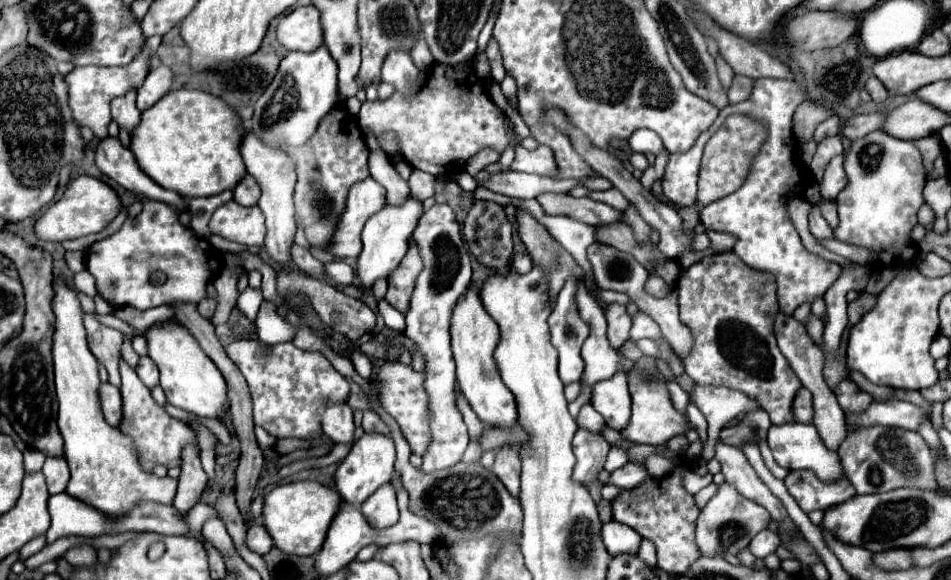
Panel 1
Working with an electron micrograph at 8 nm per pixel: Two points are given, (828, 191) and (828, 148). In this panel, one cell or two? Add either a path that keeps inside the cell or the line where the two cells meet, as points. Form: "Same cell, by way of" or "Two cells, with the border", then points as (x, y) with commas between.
Two cells, with the border (819, 181), (822, 180), (822, 178), (824, 177), (824, 172), (827, 168), (827, 165), (829, 164), (829, 161), (831, 161), (833, 157), (844, 154)

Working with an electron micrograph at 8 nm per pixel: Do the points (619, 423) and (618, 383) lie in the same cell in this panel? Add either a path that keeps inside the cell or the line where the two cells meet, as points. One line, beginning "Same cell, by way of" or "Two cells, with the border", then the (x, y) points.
Same cell, by way of (622, 403)

